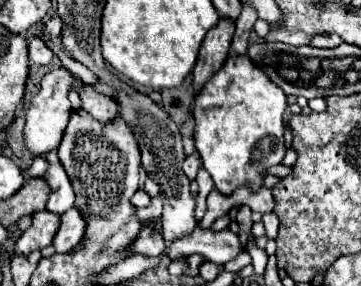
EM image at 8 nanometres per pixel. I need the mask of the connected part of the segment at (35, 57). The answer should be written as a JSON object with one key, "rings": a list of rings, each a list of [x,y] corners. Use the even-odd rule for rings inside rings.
{"rings":[[[36,36],[28,38],[28,52],[30,52],[30,62],[40,64],[40,66],[50,64],[50,60],[54,58],[54,54],[52,54],[52,52],[44,46],[44,42],[42,42],[40,38],[36,38]]]}

